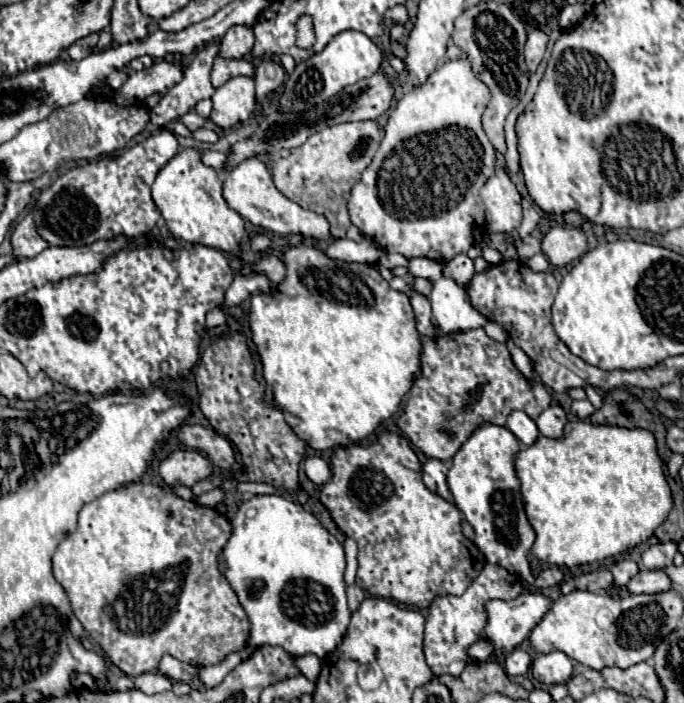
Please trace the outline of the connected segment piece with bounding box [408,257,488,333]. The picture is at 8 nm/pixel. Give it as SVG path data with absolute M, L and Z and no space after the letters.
M414 257L408 259L408 269L426 269L424 277L432 283L432 315L444 333L472 331L488 323L488 319L468 303L466 289L442 273L442 263L426 257Z

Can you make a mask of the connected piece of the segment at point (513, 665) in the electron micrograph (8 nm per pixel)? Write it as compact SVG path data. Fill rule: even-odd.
M516 647L512 653L508 653L508 675L510 677L526 675L530 665L532 665L532 659L530 659L530 655L524 649Z

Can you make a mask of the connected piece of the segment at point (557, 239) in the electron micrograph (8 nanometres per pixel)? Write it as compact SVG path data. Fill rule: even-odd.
M552 227L548 233L542 235L540 243L542 255L556 267L564 267L588 251L586 235L568 227Z

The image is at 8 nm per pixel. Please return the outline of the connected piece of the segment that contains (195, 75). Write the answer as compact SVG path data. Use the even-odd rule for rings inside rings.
M212 43L194 55L194 59L184 71L184 79L176 83L162 97L162 101L152 109L150 121L154 125L160 125L160 127L170 125L172 121L180 119L184 113L192 111L200 99L208 99L214 95L216 89L210 83L210 71L218 49L220 47Z

